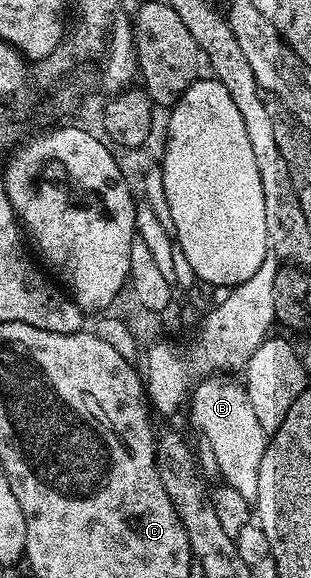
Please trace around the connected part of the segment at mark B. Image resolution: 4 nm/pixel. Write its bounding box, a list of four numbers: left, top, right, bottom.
[189,376,269,503]

